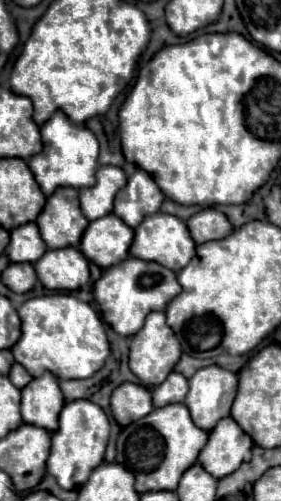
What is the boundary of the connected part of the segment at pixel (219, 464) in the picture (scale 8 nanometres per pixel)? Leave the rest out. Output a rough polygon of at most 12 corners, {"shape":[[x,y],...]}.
{"shape":[[232,417],[218,421],[198,455],[216,479],[250,457],[252,439]]}

